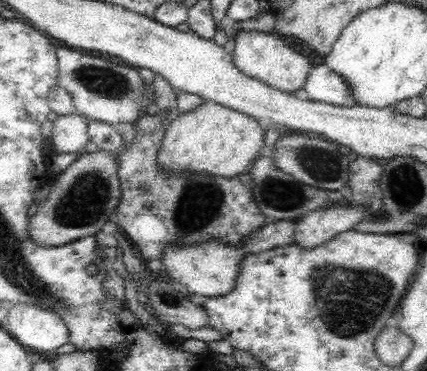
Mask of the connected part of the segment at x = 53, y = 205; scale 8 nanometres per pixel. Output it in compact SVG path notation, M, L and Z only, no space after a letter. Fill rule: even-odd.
M85 149L82 152L77 155L77 159L67 167L66 171L52 177L49 195L38 205L37 213L30 220L30 235L37 244L45 244L47 247L59 246L89 235L97 236L101 229L110 222L111 216L116 214L122 195L122 184L119 180L119 156L103 149L95 153L88 153Z

